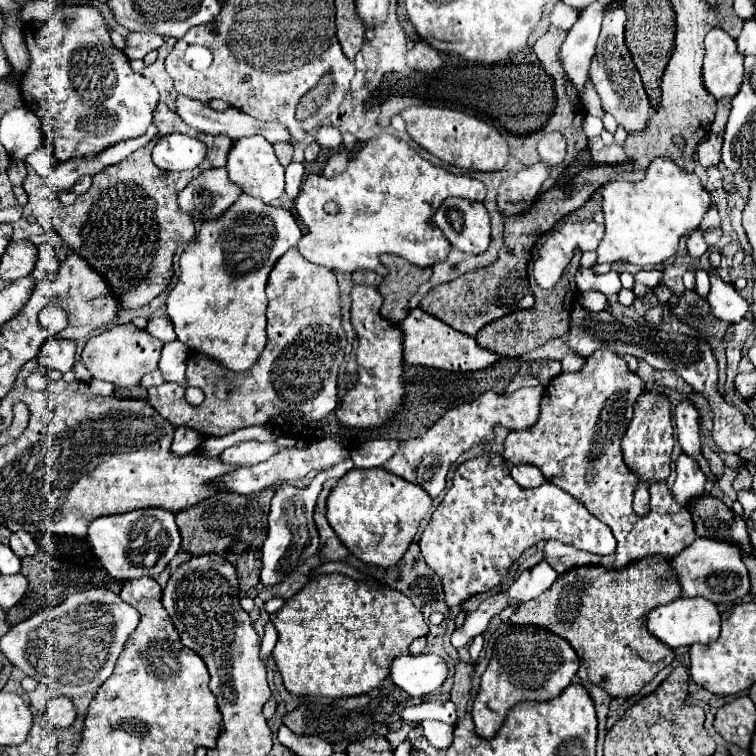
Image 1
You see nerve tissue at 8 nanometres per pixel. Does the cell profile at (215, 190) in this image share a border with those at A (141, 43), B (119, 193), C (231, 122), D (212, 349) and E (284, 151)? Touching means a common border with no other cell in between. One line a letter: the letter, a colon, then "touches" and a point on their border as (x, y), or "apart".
A: apart
B: touches (187, 184)
C: apart
D: touches (224, 210)
E: apart

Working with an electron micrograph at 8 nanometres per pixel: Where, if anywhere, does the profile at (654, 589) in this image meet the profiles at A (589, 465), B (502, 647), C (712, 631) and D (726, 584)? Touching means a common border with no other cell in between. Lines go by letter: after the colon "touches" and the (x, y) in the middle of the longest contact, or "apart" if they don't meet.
A: touches (614, 568)
B: touches (556, 633)
C: touches (649, 630)
D: touches (676, 576)

